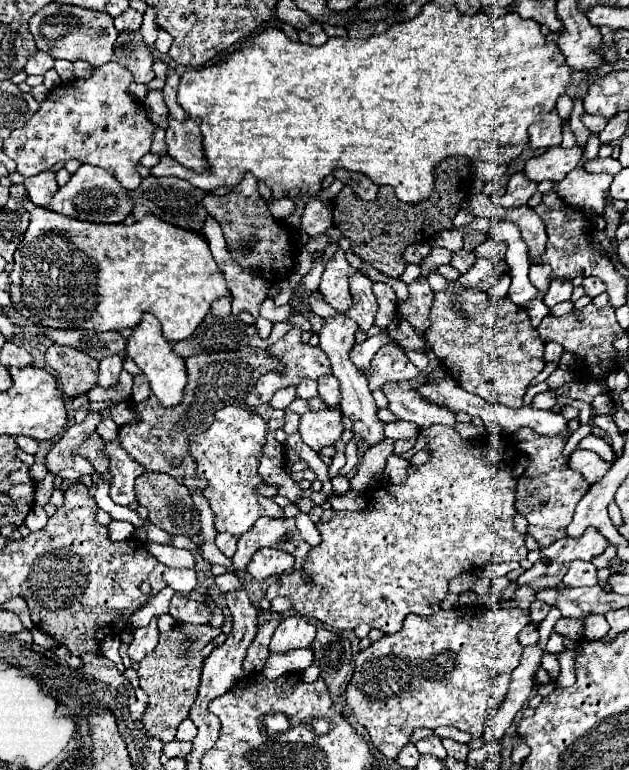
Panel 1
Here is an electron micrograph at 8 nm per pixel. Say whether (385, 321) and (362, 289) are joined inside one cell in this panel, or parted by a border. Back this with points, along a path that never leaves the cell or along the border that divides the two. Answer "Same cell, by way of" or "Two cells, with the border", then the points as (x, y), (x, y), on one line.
Two cells, with the border (373, 283), (373, 293), (376, 297), (376, 302), (378, 303), (378, 311), (376, 312), (374, 325)

